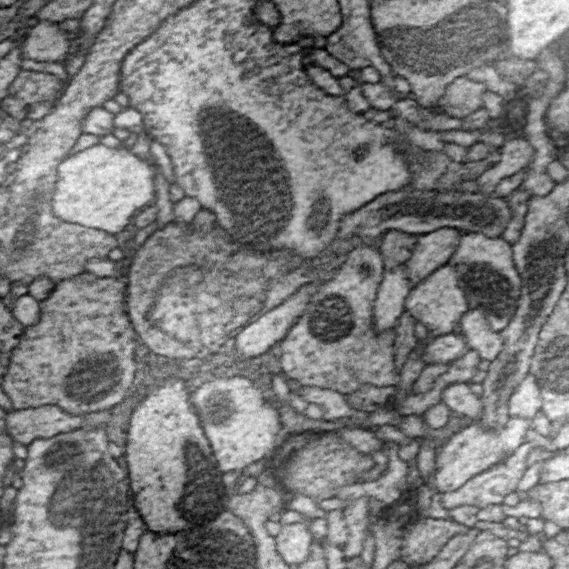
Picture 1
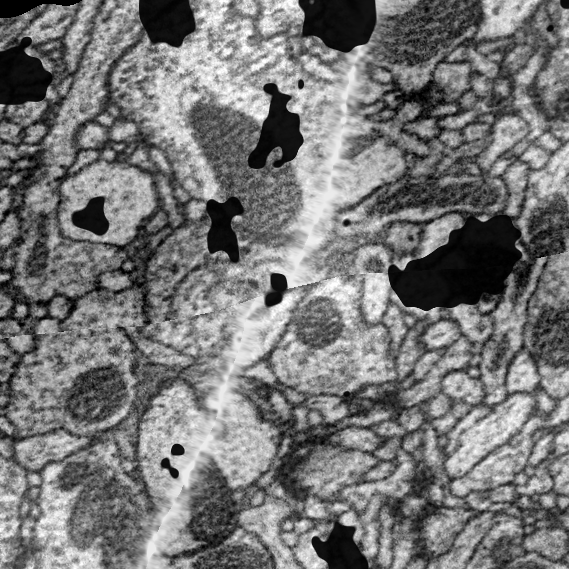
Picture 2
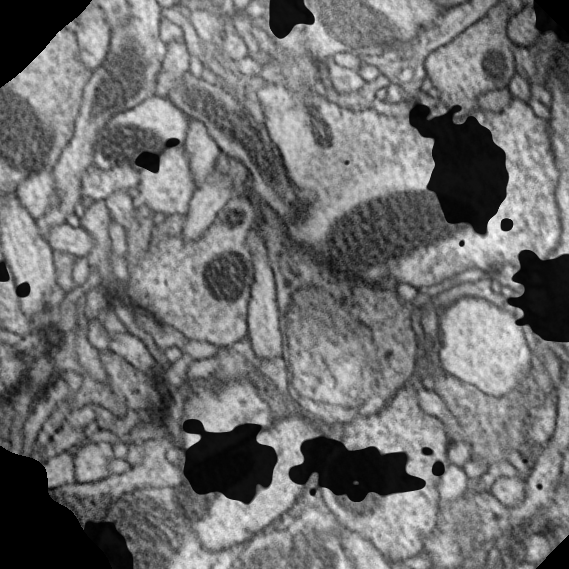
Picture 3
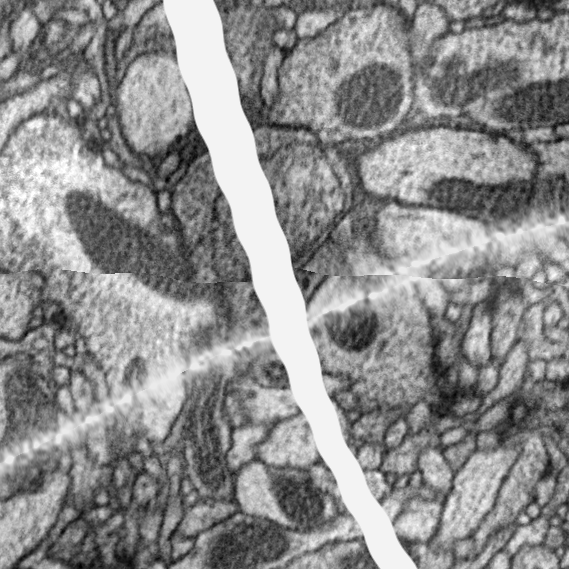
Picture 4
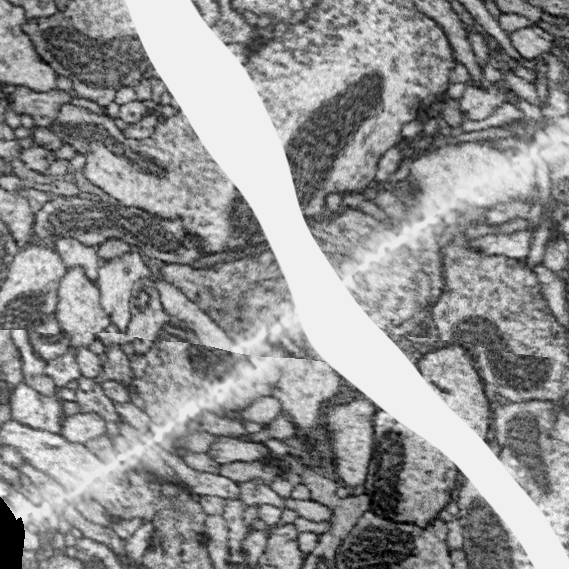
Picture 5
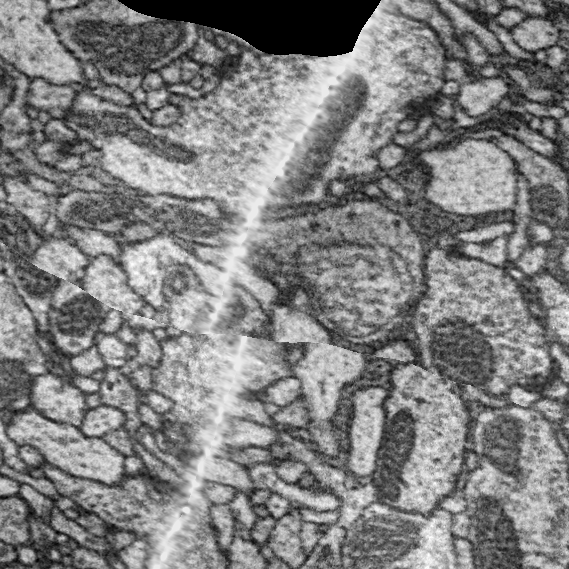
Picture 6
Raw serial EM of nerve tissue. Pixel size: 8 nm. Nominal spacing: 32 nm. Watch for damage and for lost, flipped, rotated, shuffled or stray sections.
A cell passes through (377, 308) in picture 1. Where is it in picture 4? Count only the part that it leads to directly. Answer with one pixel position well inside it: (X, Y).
(263, 404)

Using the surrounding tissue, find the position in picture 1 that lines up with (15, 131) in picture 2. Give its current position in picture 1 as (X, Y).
(20, 105)

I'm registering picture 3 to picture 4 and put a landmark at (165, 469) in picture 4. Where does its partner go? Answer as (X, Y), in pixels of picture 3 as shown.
(234, 72)

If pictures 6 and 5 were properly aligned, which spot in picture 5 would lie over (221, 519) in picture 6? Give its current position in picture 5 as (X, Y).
(216, 529)

